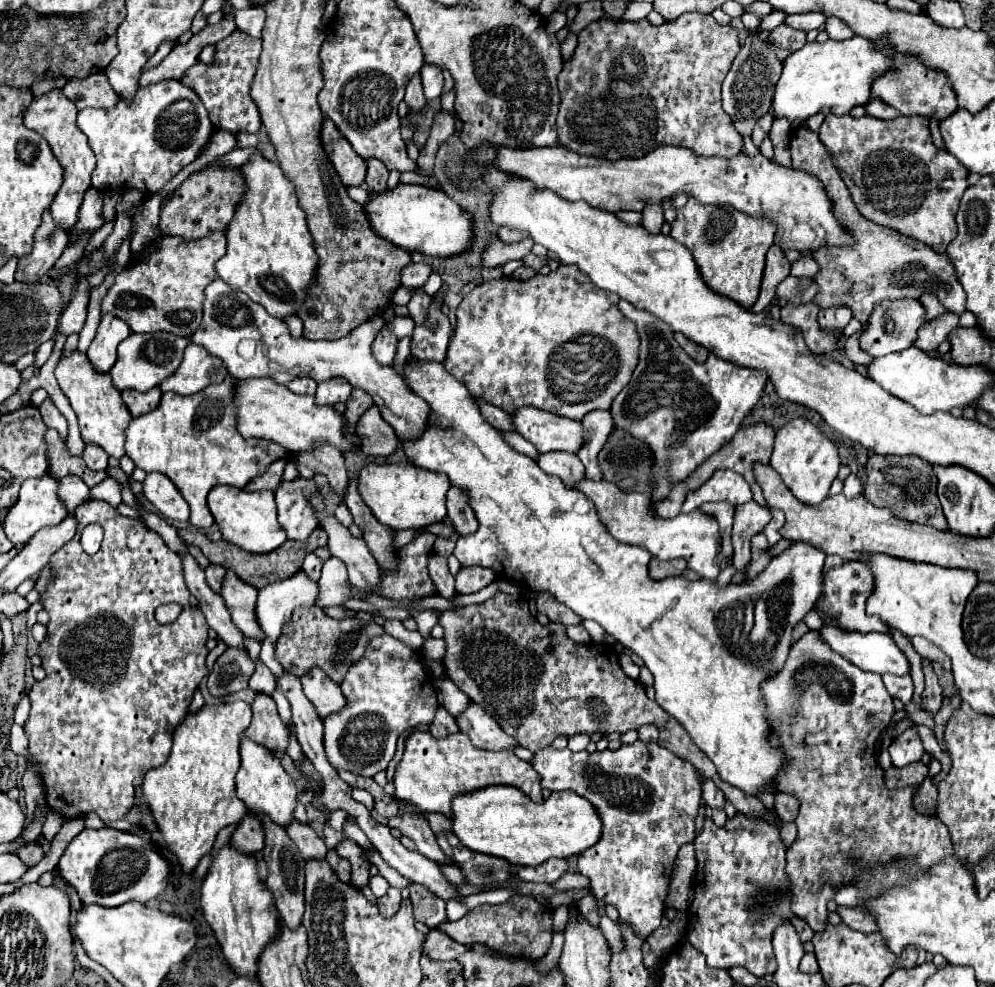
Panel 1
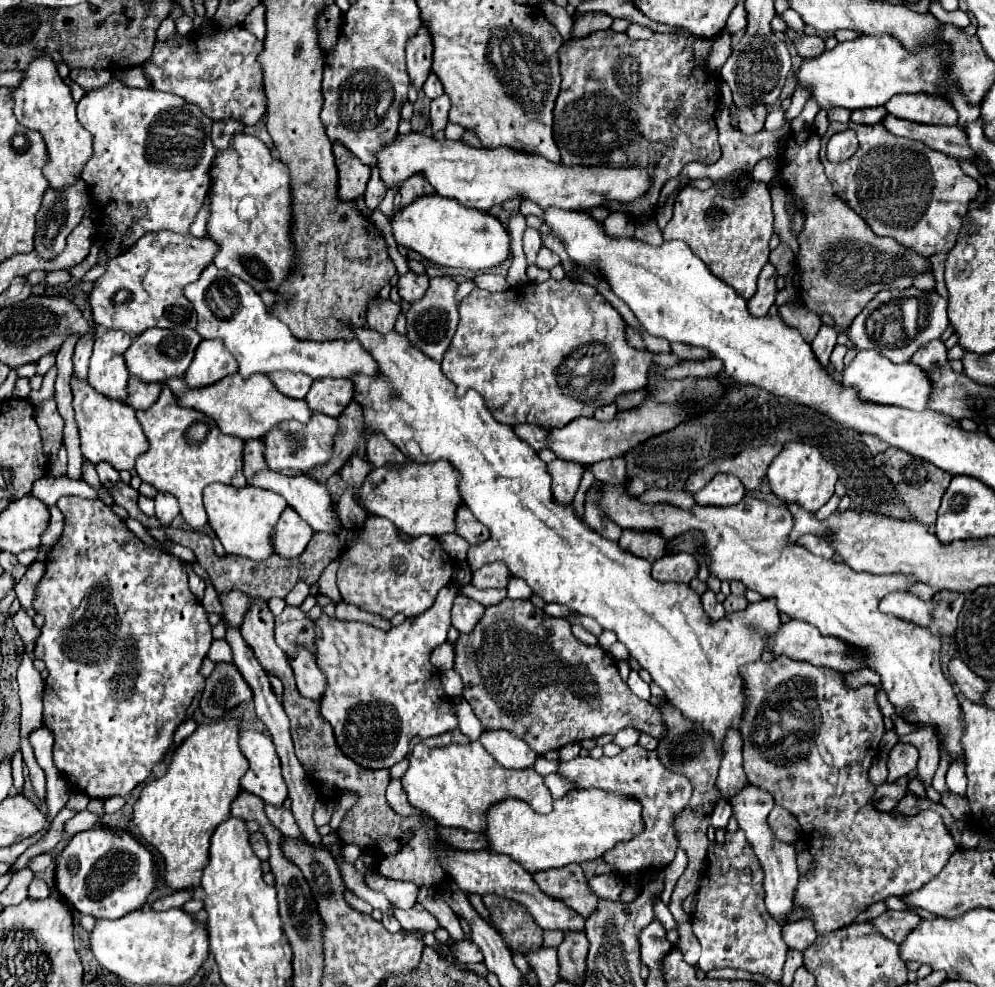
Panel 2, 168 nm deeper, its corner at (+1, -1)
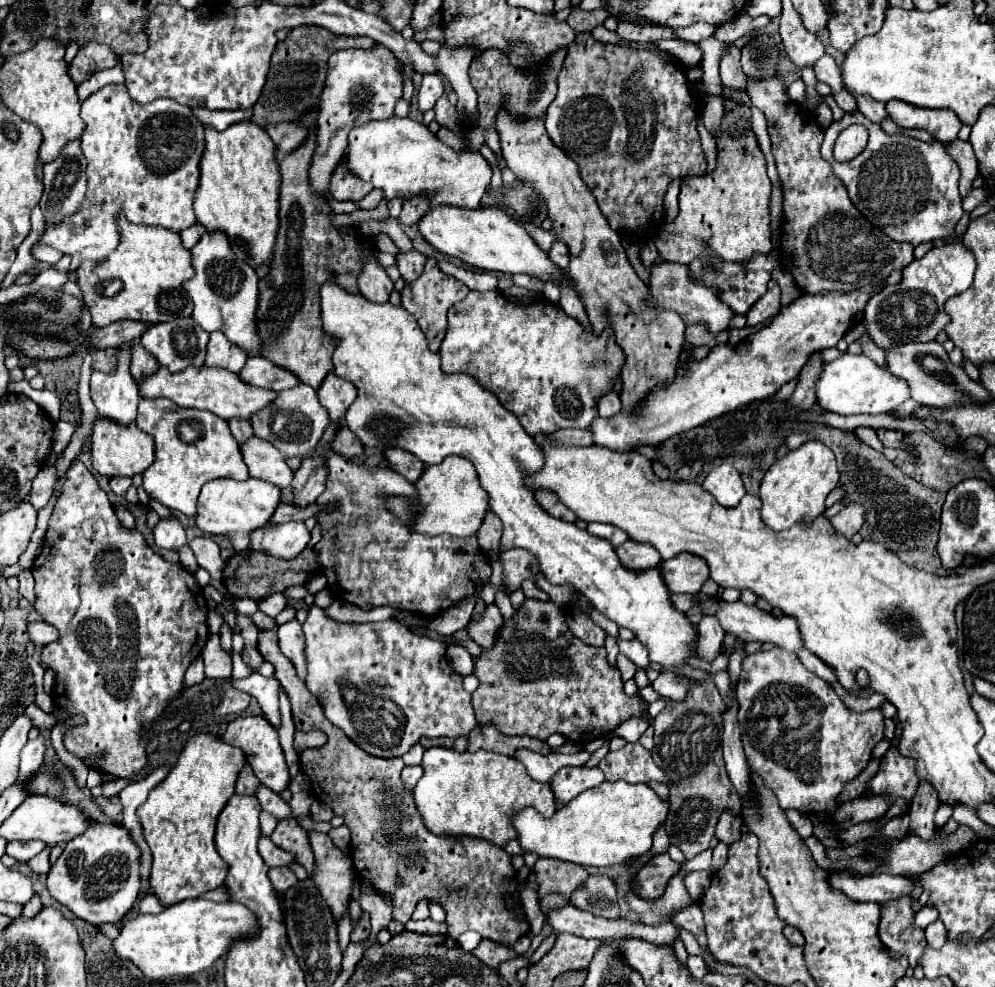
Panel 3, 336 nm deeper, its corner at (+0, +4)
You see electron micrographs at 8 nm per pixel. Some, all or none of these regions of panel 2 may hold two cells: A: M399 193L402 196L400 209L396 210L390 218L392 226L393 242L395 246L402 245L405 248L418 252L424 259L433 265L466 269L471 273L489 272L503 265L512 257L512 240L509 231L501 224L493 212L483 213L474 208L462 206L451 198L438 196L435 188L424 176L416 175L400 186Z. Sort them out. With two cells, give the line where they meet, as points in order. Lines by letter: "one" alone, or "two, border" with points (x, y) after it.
A: two, border (435, 193), (421, 195), (401, 208)

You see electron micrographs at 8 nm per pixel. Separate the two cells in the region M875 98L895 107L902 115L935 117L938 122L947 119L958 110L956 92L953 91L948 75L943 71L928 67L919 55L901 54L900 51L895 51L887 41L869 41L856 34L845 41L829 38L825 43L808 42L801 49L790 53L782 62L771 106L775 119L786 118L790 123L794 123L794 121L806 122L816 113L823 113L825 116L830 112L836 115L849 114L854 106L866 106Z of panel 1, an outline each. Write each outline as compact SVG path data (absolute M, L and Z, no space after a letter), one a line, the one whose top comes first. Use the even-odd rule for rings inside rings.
M856 34L845 41L829 38L825 43L808 42L801 49L790 53L782 62L780 78L776 82L771 103L774 118L786 118L790 123L794 123L794 121L806 122L816 113L823 113L825 116L830 112L836 115L849 114L854 106L866 106L871 101L872 82L889 71L889 68L891 59L888 59L884 52L877 51L875 46L872 46L872 41Z
M872 41L872 46L879 52L884 52L891 59L891 68L872 82L871 99L880 99L902 115L923 115L924 118L935 117L941 121L947 119L958 110L956 92L948 75L943 71L932 69L922 62L919 55L901 54L895 51L887 41Z

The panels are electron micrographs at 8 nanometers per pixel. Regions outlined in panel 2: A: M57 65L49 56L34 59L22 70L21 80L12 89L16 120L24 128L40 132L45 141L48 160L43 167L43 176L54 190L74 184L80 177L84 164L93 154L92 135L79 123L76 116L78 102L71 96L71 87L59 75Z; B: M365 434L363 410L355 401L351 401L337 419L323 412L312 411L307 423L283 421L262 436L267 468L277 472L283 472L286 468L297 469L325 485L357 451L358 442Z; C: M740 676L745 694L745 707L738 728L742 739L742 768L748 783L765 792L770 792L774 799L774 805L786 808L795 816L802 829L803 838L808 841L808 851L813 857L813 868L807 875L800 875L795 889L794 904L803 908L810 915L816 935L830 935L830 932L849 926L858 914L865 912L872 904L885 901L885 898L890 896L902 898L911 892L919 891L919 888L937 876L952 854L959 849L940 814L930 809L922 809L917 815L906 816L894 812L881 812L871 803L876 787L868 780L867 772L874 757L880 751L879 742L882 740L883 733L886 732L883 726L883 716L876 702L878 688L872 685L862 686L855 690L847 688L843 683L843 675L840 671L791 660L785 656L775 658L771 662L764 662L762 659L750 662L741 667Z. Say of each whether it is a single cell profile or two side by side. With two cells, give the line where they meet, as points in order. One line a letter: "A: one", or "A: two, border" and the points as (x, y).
A: one
B: two, border (337, 419), (338, 426), (334, 435), (330, 457), (312, 469), (303, 472)
C: one

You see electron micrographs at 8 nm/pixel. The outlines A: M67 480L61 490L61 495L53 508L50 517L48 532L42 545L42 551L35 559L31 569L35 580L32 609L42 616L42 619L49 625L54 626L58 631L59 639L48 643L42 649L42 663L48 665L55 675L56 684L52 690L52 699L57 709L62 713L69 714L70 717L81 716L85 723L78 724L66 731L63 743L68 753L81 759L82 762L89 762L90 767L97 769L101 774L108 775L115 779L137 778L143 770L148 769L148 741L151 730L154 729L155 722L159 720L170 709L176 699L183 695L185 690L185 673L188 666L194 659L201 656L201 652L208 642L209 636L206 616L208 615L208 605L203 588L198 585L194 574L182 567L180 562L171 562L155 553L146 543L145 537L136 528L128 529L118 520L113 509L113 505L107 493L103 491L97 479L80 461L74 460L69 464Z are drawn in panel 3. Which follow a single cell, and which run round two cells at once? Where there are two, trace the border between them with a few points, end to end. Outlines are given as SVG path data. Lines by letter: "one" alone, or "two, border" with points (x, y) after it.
A: one

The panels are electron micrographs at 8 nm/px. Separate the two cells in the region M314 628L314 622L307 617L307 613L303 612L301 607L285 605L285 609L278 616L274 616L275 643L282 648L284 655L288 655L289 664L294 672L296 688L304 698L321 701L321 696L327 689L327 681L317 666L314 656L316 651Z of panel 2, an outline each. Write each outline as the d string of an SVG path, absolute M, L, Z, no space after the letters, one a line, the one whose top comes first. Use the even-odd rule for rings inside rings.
M285 605L285 609L278 616L274 616L275 643L288 657L295 655L299 647L307 647L314 654L314 628L314 622L301 607Z
M299 647L298 652L288 657L294 672L296 688L304 698L321 701L327 681L321 672L313 653L307 647Z

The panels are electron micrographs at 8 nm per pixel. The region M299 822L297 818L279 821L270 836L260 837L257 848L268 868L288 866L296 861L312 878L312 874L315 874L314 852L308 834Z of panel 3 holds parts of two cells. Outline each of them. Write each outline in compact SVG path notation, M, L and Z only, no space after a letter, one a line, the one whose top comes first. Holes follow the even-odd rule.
M288 818L278 822L274 832L269 836L274 844L291 854L312 878L315 874L314 852L312 852L308 834L299 824L300 819Z
M261 836L257 848L268 868L288 866L295 861L291 854L284 852L284 849L280 849L280 847L275 845L269 836Z

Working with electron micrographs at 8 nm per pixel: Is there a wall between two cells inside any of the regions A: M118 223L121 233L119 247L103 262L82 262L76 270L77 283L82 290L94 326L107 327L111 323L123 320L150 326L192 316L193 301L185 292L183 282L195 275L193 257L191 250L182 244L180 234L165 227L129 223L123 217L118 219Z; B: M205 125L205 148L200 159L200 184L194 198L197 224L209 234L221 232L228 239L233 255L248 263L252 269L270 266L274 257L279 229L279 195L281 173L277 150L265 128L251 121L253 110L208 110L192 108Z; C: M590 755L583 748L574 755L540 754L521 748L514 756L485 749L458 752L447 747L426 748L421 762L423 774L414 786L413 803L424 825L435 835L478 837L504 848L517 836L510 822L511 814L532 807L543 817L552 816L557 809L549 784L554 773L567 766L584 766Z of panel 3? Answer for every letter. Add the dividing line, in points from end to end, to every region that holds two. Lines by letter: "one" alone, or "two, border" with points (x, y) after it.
A: one
B: two, border (250, 121), (241, 120), (234, 122), (221, 131), (212, 126), (205, 126)
C: two, border (512, 756), (533, 778), (538, 781), (548, 782)

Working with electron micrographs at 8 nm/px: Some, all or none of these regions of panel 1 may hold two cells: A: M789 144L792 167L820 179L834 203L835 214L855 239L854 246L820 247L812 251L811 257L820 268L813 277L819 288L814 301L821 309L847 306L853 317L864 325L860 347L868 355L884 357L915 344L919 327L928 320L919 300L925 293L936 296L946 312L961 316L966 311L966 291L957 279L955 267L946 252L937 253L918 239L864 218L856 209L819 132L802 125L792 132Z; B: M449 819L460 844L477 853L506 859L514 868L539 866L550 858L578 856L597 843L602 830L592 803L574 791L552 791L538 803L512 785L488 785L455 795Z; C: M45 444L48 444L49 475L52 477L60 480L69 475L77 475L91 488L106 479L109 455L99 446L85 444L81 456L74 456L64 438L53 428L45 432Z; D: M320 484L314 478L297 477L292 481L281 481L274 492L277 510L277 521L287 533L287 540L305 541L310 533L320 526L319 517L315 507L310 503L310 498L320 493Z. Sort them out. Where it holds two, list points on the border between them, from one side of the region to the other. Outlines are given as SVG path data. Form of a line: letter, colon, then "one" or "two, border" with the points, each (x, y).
A: two, border (918, 300), (916, 298), (885, 299), (872, 310), (865, 325)
B: one
C: two, border (81, 456), (82, 460), (91, 469), (104, 472)
D: one

